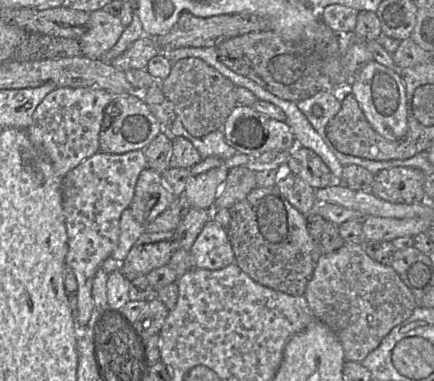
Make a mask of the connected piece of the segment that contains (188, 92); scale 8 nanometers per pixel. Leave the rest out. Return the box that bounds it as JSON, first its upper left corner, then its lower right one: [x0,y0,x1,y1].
[161,58,236,137]

